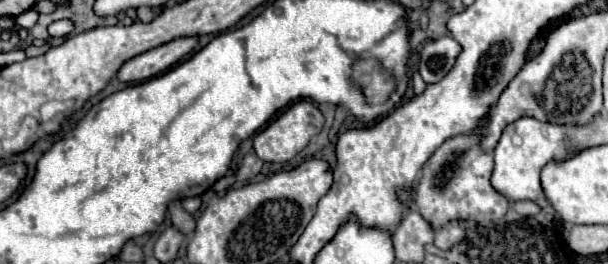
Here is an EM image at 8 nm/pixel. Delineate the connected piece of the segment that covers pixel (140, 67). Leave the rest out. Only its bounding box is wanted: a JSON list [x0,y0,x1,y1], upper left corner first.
[117,37,199,81]

